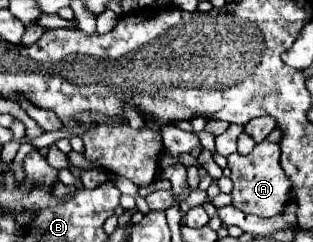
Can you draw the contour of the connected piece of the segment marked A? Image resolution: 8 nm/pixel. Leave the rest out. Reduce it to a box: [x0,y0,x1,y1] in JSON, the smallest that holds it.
[227,139,291,217]

